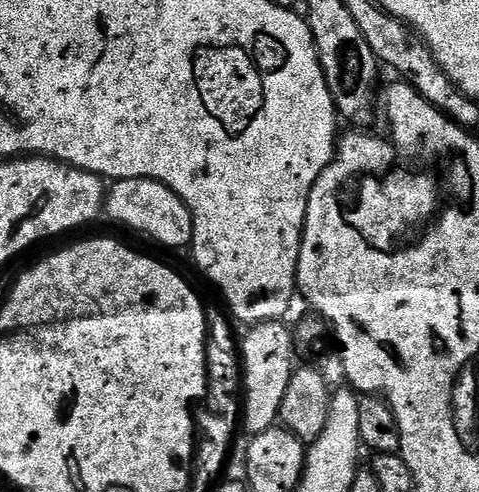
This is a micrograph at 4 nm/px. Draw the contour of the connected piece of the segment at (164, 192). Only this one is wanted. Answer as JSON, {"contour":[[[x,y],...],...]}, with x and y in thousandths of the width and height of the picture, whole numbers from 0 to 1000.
{"contour":[[[242,364],[219,388],[219,437],[240,453],[309,478],[340,502],[397,504],[403,482],[399,429],[361,384],[324,364]]]}

